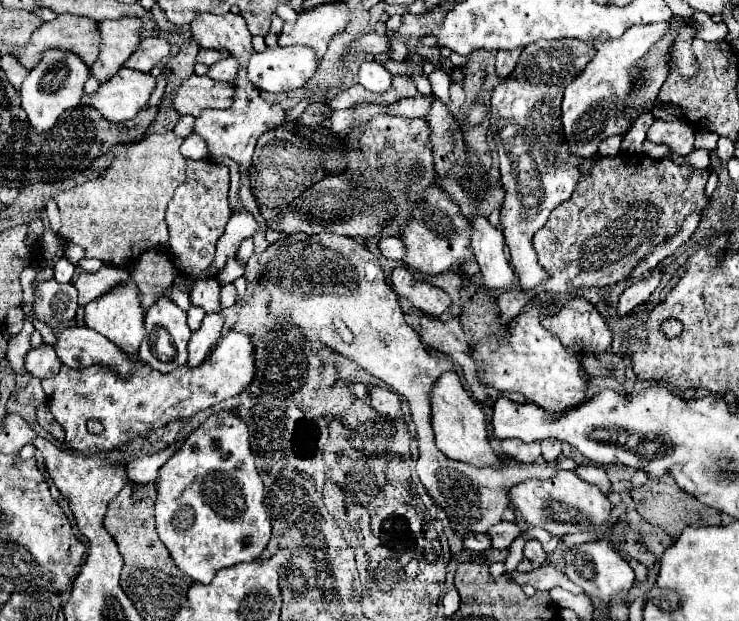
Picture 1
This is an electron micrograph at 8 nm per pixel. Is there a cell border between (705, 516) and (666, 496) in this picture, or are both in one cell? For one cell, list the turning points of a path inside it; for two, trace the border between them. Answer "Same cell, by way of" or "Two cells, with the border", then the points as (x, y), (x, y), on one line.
Same cell, by way of (685, 501)

